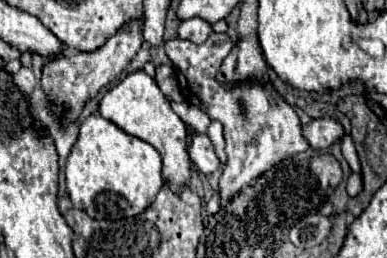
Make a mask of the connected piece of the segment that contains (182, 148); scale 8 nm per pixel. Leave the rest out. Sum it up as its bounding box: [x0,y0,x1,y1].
[99,70,193,194]

